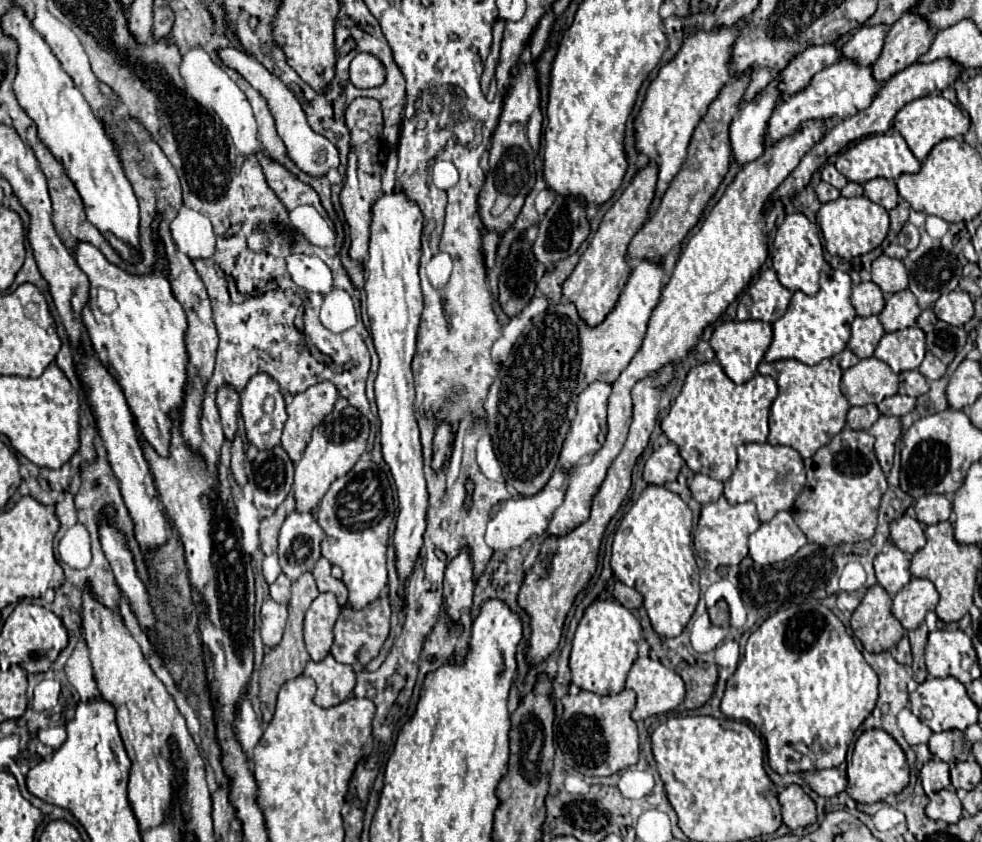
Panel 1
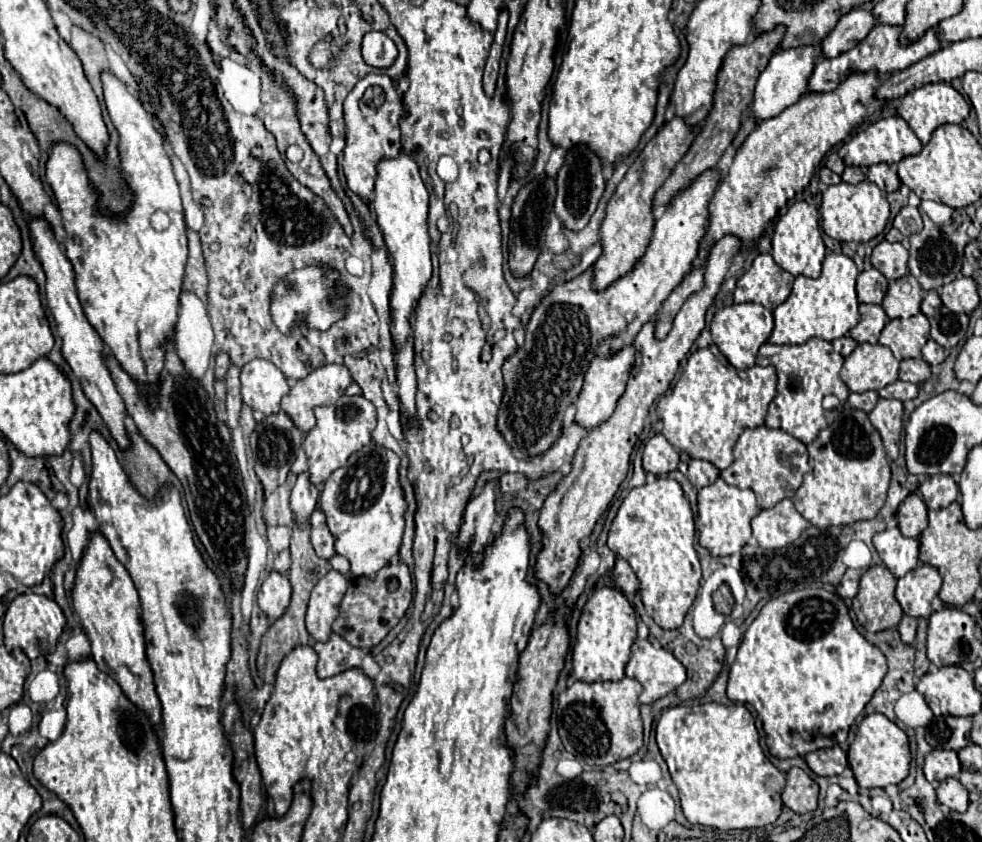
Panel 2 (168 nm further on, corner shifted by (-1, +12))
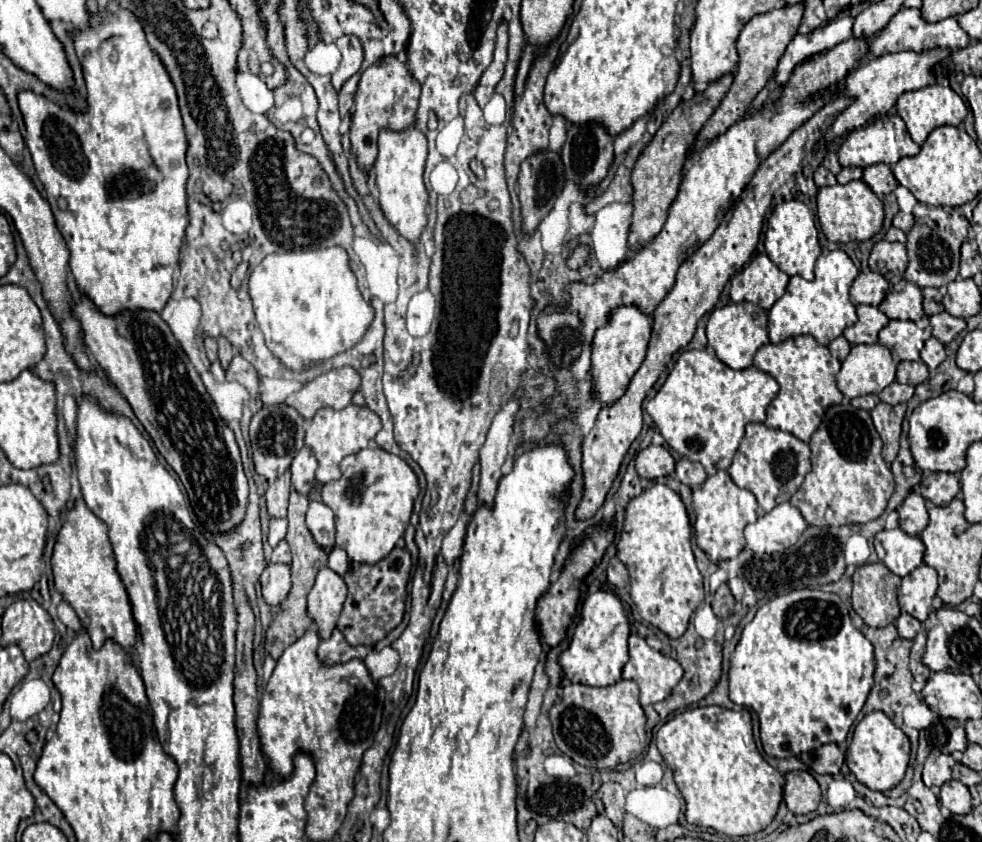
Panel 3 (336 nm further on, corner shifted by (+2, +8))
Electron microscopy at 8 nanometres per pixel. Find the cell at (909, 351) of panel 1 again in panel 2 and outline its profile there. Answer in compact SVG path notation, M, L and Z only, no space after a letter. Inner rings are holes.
M922 313L908 319L893 319L881 332L879 344L891 348L897 360L921 358L921 349L929 340L930 322Z

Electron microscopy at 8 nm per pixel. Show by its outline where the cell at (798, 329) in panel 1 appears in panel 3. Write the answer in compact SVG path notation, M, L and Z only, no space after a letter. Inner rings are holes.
M844 250L824 252L816 260L814 274L816 278L812 282L806 282L802 276L792 276L784 296L770 308L768 312L770 342L778 344L788 336L812 334L818 344L828 346L834 338L838 338L844 332L844 328L856 322L856 306L850 302L848 290L854 278L858 276L858 268L850 260L850 256Z

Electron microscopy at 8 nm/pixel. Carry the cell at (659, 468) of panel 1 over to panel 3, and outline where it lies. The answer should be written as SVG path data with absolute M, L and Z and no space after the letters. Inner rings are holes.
M648 446L636 456L636 472L646 480L660 480L674 474L674 458L664 446Z

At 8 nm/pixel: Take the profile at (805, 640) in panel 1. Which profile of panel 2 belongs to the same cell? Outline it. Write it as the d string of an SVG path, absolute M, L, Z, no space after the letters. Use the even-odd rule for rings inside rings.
M803 588L769 600L743 634L729 672L727 698L751 704L767 730L767 748L777 758L807 756L819 748L843 746L851 724L861 714L887 672L887 660L853 626L845 602L823 588Z

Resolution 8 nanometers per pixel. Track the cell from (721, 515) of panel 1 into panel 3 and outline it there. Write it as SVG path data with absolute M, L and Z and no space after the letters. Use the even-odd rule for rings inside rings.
M720 470L714 476L708 476L704 484L692 490L692 508L696 514L696 520L694 520L696 544L700 550L706 552L706 556L712 562L736 558L740 550L744 548L742 532L746 524L756 522L758 518L756 516L758 506L756 506L756 498L752 496L752 492L738 488L726 470Z

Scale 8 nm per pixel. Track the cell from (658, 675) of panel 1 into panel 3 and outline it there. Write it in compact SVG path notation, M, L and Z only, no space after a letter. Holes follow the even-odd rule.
M636 634L630 636L628 650L630 660L622 668L622 678L634 680L640 686L640 704L648 706L668 698L684 674L682 666L658 650L652 650L646 640Z

